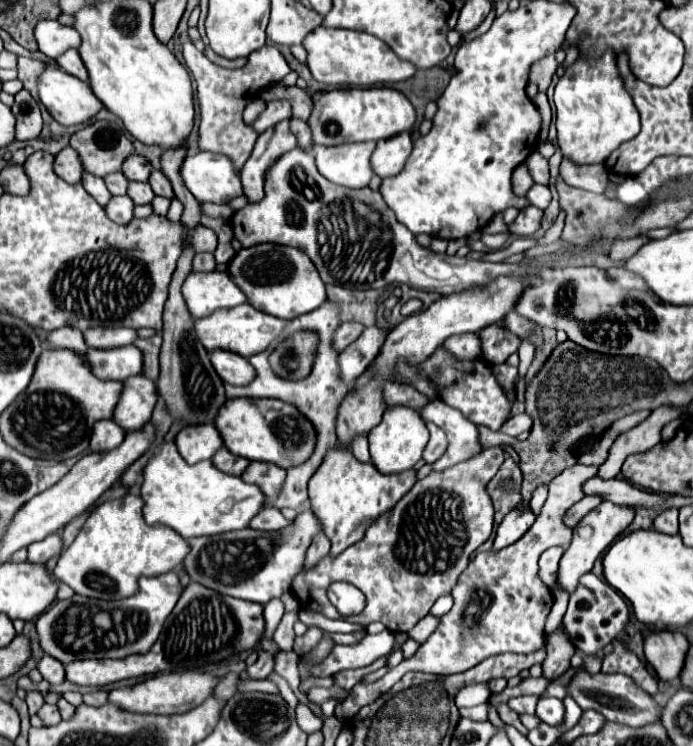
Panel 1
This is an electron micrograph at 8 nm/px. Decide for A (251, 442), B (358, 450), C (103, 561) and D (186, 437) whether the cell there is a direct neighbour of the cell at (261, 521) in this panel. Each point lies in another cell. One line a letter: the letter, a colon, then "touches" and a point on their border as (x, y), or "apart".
A: apart
B: apart
C: apart
D: apart

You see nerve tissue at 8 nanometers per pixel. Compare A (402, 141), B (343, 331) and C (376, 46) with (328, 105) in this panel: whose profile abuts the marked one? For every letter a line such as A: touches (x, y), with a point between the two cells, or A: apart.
A: touches (393, 135)
B: apart
C: touches (363, 86)

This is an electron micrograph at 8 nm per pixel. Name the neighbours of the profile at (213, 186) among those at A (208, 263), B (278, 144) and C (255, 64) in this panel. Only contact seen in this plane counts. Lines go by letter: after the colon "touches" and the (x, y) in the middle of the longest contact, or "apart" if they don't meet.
A: apart
B: touches (241, 182)
C: touches (224, 155)

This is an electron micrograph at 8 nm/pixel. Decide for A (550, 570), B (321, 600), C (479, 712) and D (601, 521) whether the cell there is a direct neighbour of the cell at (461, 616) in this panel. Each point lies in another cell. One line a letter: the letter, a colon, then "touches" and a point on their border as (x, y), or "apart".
A: touches (538, 568)
B: touches (458, 576)
C: apart
D: touches (570, 540)

